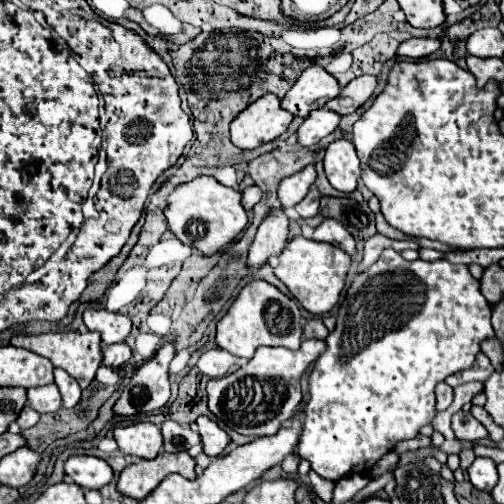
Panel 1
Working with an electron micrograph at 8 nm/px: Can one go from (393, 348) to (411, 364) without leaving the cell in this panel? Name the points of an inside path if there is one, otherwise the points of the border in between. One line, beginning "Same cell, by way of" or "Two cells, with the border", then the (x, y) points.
Same cell, by way of (392, 362)

